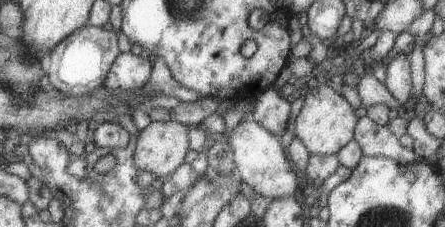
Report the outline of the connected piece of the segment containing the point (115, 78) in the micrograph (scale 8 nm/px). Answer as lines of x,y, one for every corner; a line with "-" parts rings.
119,52
104,77
103,88
129,92
140,89
148,81
150,72
151,66
145,54

